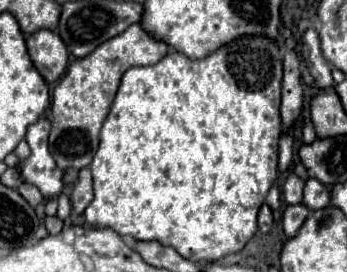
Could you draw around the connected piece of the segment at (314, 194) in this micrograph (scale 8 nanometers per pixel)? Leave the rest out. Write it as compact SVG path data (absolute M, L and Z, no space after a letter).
M307 179L305 181L305 193L303 193L303 203L311 209L311 211L317 211L317 209L323 209L331 203L331 195L329 195L329 189L319 183L317 179Z

